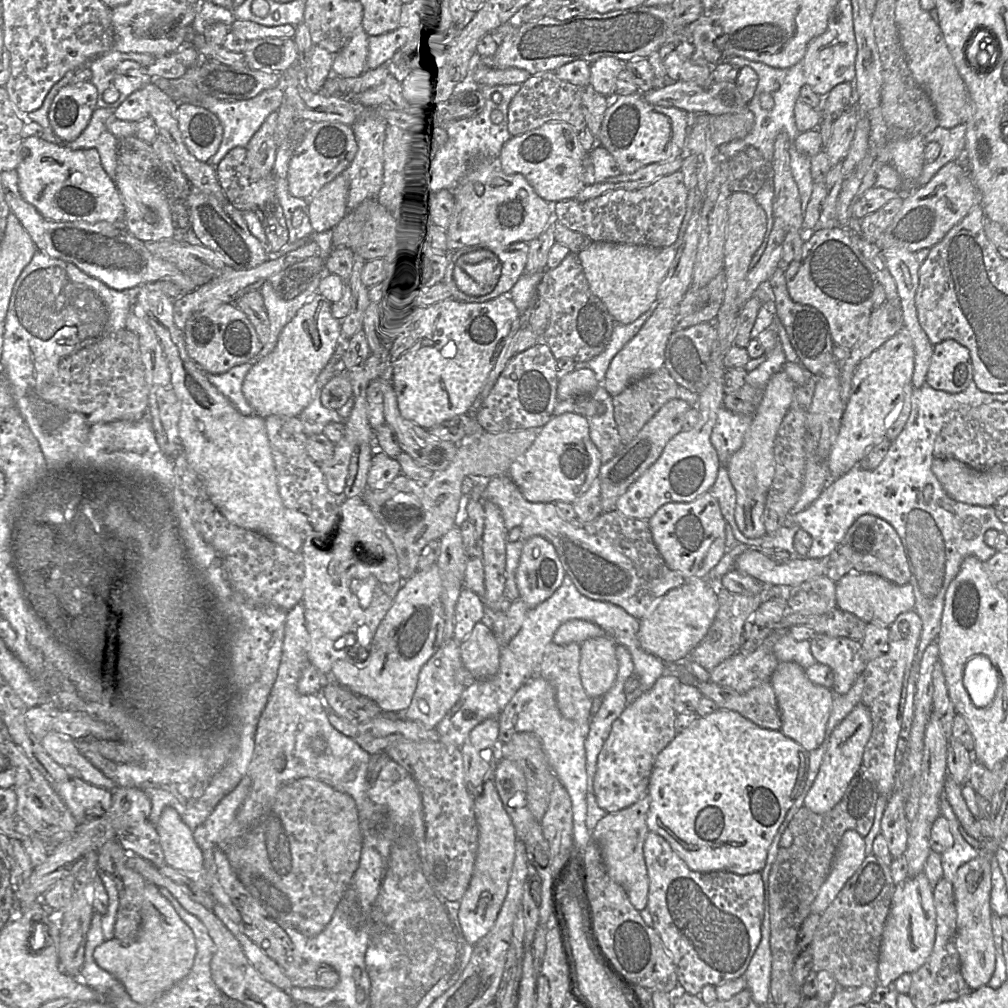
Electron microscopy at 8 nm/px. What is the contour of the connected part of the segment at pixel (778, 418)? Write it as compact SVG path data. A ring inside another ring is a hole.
M783 370L768 380L762 401L744 434L742 447L730 457L725 466L736 491L735 520L739 530L747 538L759 538L766 533L763 514L767 493L775 475L775 438L789 410L795 389L795 383Z

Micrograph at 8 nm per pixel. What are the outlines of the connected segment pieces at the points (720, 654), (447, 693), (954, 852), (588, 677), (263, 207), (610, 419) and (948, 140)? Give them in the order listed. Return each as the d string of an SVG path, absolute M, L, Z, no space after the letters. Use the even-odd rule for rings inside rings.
M763 585L762 590L756 595L732 596L729 601L718 597L719 608L706 636L690 653L689 658L702 666L708 672L718 666L721 662L731 657L740 650L742 633L745 622L754 614L759 606L770 599L780 596L787 599L790 588L779 585Z
M451 638L441 643L420 669L411 703L404 711L403 718L419 722L426 728L435 728L455 705L466 687L456 681L456 673L461 666L463 665L460 658L459 642L455 638Z
M944 796L940 800L940 812L949 821L954 840L952 847L941 854L942 869L944 877L954 884L958 869L970 860L977 858L980 854L963 838L960 831L961 824Z
M606 634L581 644L579 673L591 699L603 697L615 682L618 672L616 647L614 640Z
M235 147L231 149L221 162L215 167L219 184L228 200L239 211L253 211L259 218L265 235L267 237L266 251L269 254L277 253L286 243L288 243L288 229L283 214L282 207L275 193L275 181L272 174L263 178L252 178L251 169L247 166L246 147Z
M603 383L595 389L592 396L605 406L603 414L586 417L590 439L599 450L604 464L617 454L623 444L614 418L613 396L608 393Z
M966 124L952 128L937 126L924 136L925 142L937 142L941 146L938 157L933 162L926 162L916 186L922 186L947 163L958 160L961 163L965 156Z

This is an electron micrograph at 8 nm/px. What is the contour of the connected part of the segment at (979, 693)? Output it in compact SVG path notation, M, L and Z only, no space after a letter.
M978 655L966 663L963 683L973 704L979 708L986 707L995 697L998 673L988 657Z

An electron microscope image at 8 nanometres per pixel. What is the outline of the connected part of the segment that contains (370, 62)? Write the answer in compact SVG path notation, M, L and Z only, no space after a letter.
M400 27L387 34L368 36L367 70L373 70L388 63L394 54L409 41L407 29Z

